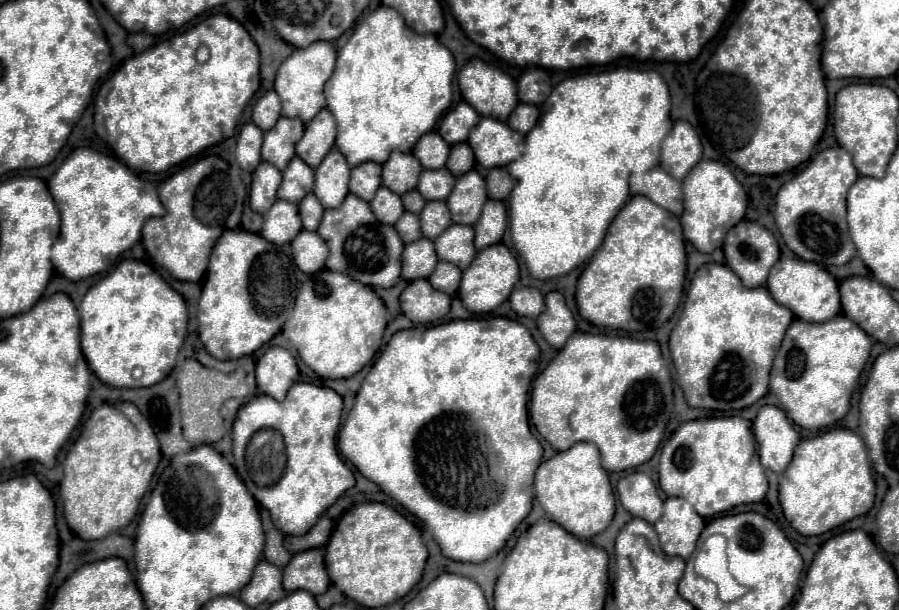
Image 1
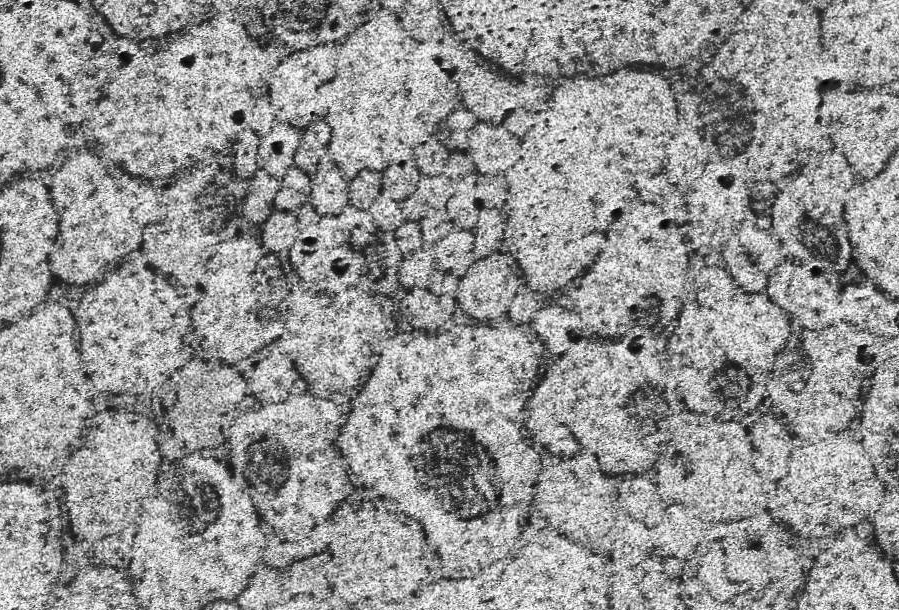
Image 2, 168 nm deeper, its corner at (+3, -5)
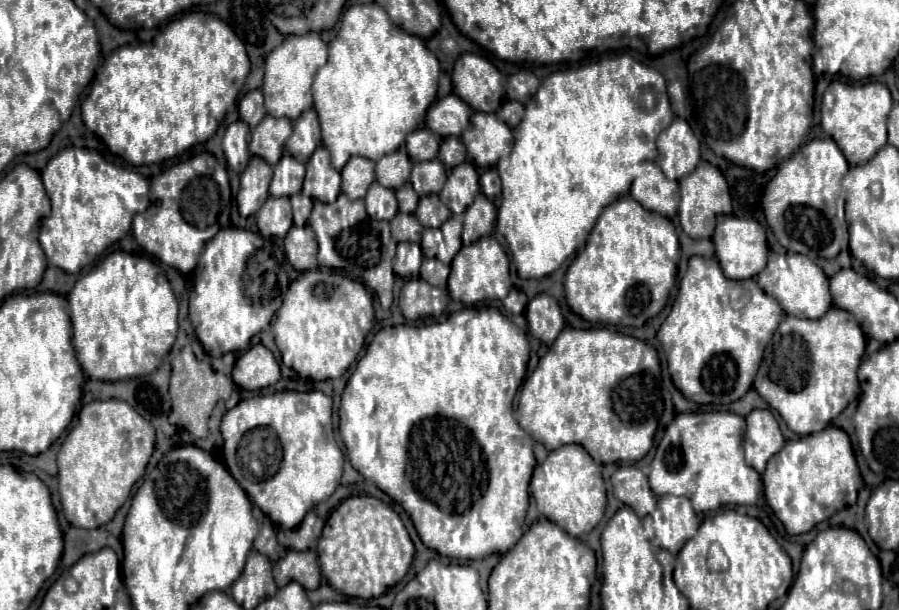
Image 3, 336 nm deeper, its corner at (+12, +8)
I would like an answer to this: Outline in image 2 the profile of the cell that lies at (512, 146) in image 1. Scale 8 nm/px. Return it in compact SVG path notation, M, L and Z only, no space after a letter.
M481 122L469 132L469 152L481 174L501 178L519 160L519 140L505 128Z

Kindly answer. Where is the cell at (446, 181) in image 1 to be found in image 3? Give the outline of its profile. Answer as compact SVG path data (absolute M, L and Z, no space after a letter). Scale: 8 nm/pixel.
M432 159L428 163L416 163L410 181L418 195L440 193L442 185L446 183L446 169L438 159Z

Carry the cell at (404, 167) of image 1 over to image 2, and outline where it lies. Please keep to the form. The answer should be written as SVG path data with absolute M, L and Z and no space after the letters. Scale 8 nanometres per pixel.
M397 162L383 170L383 192L391 200L405 200L417 192L421 172L413 162Z

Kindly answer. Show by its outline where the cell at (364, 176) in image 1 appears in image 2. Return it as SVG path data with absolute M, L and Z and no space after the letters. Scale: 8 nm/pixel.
M361 170L351 182L349 182L349 194L351 194L351 204L363 210L369 210L375 202L375 198L381 192L381 172L373 170Z

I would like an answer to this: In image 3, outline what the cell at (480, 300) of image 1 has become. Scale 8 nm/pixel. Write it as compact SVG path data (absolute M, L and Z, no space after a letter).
M494 237L478 239L476 243L462 247L454 261L448 277L448 291L454 301L462 301L466 305L486 301L486 299L504 299L510 291L510 261Z

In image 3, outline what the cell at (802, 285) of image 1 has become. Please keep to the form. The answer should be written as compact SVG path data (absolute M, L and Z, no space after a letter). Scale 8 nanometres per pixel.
M770 253L768 265L764 267L764 271L758 273L756 281L768 295L772 295L780 303L780 307L784 307L784 311L788 315L818 319L832 307L832 297L830 297L830 291L828 291L828 277L806 255Z

